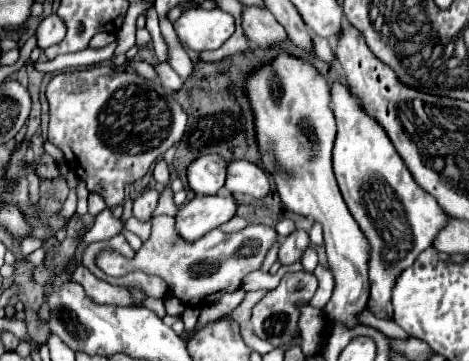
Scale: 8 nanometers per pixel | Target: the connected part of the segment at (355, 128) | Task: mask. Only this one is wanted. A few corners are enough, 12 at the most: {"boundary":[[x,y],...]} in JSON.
{"boundary":[[340,82],[334,174],[370,242],[368,310],[446,214]]}

